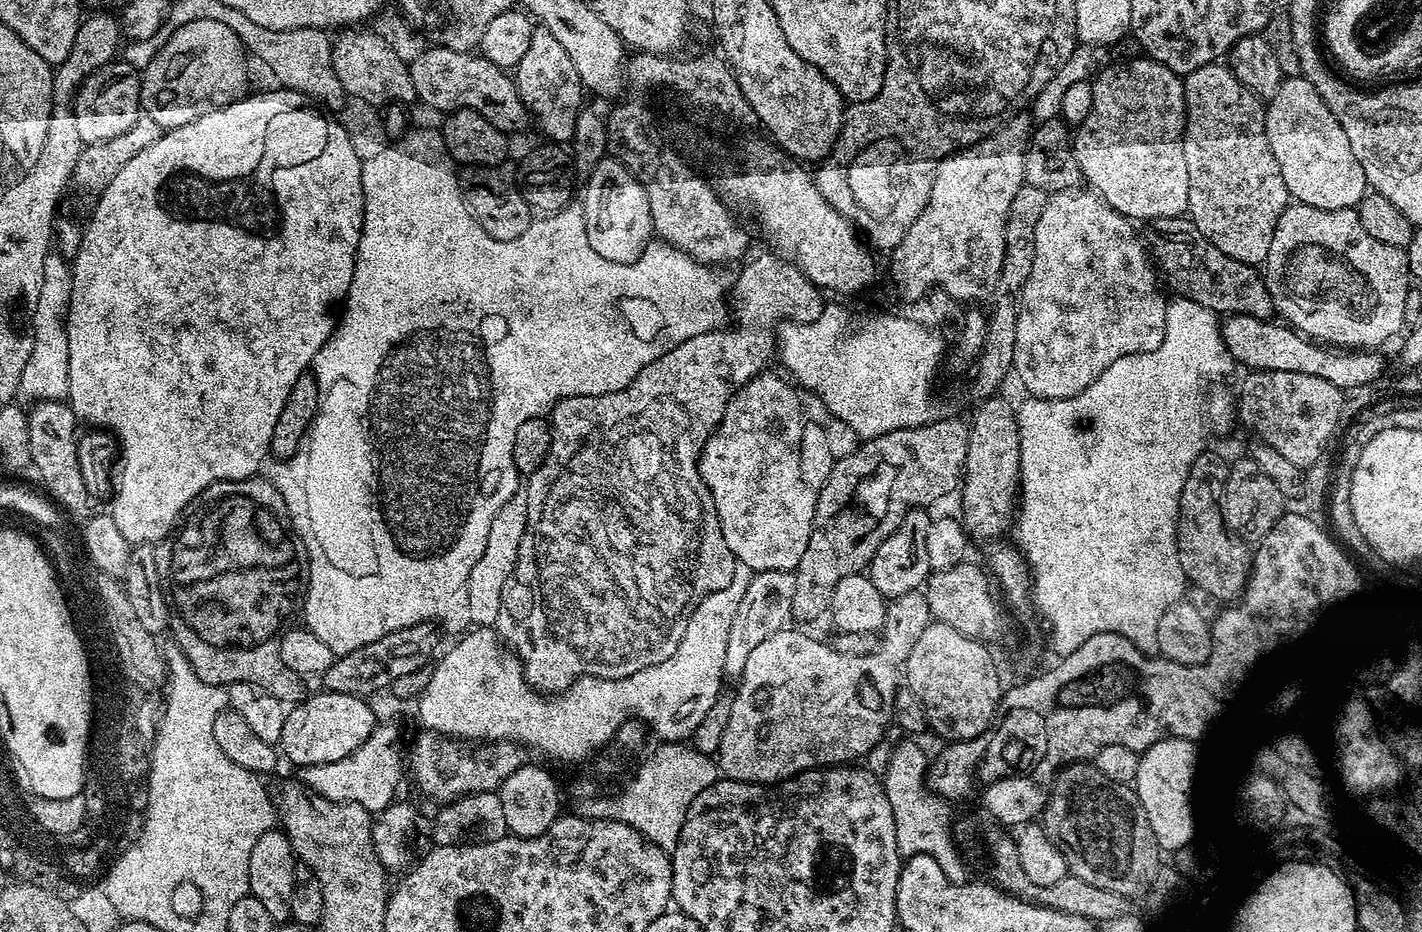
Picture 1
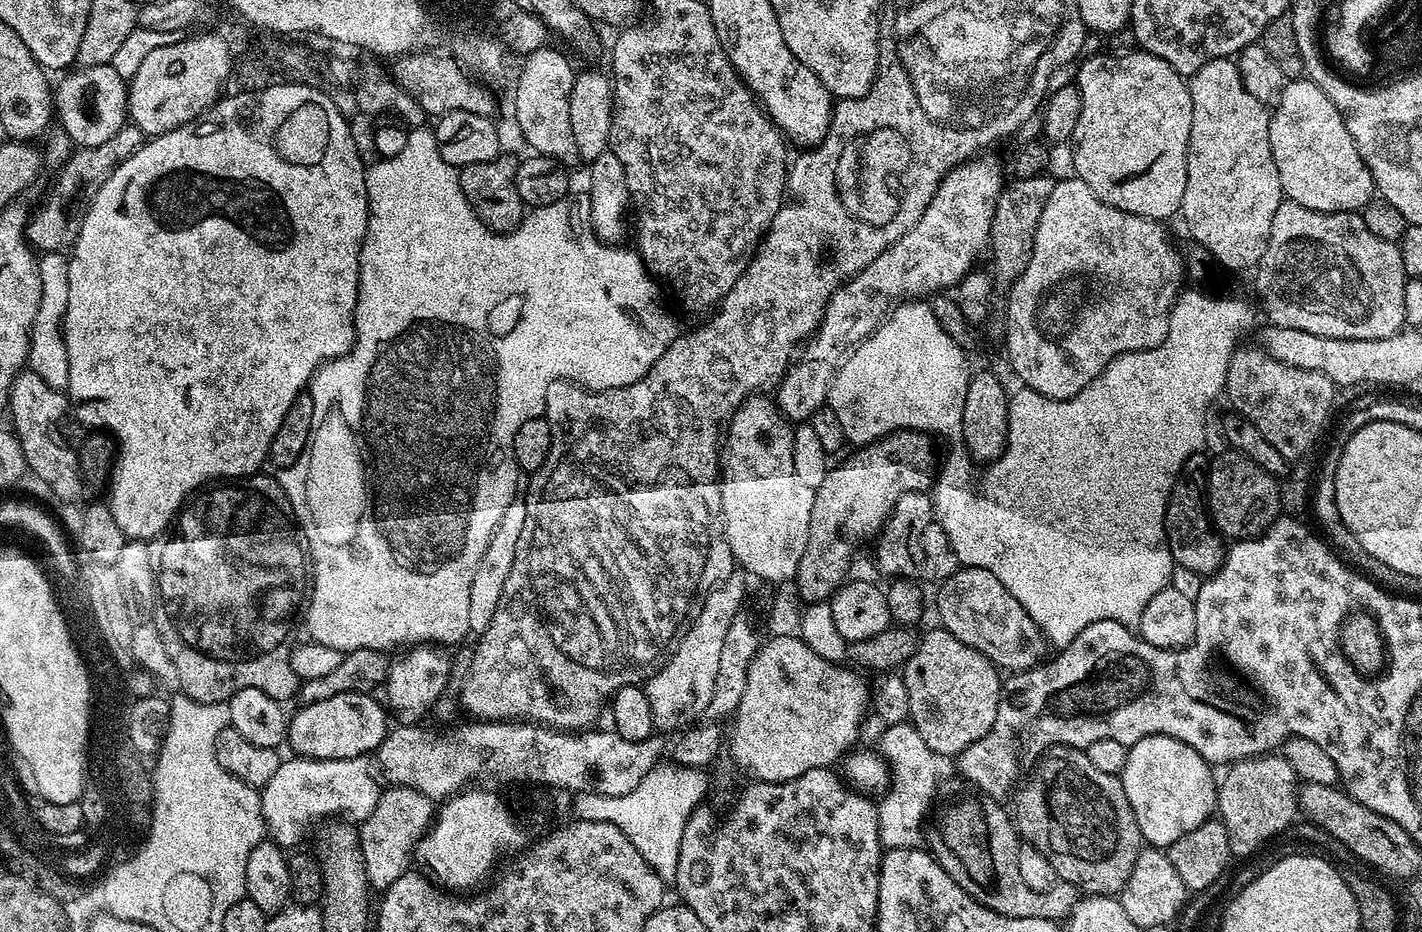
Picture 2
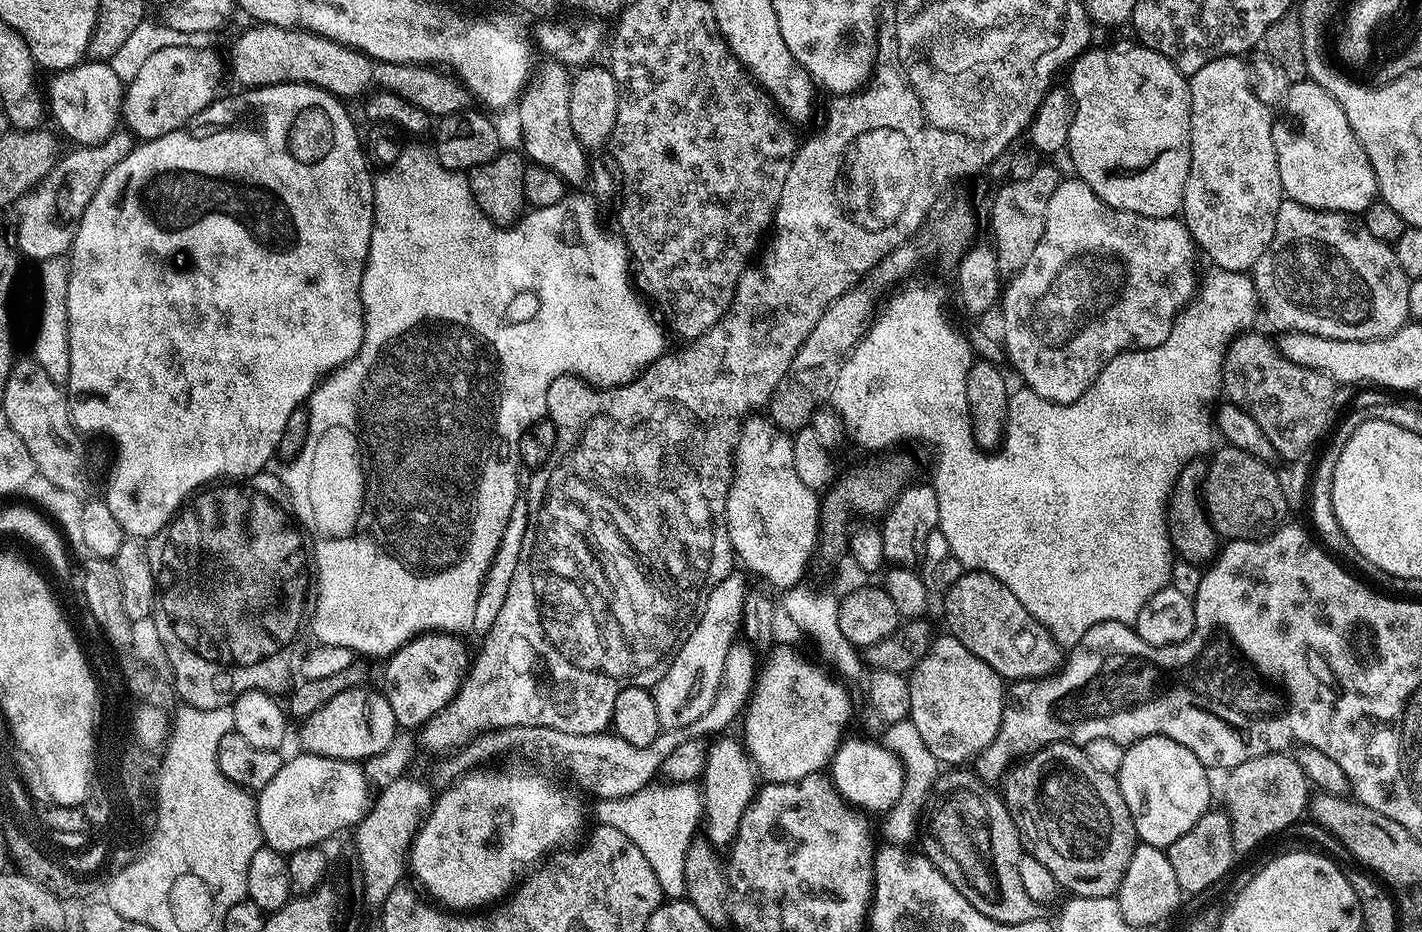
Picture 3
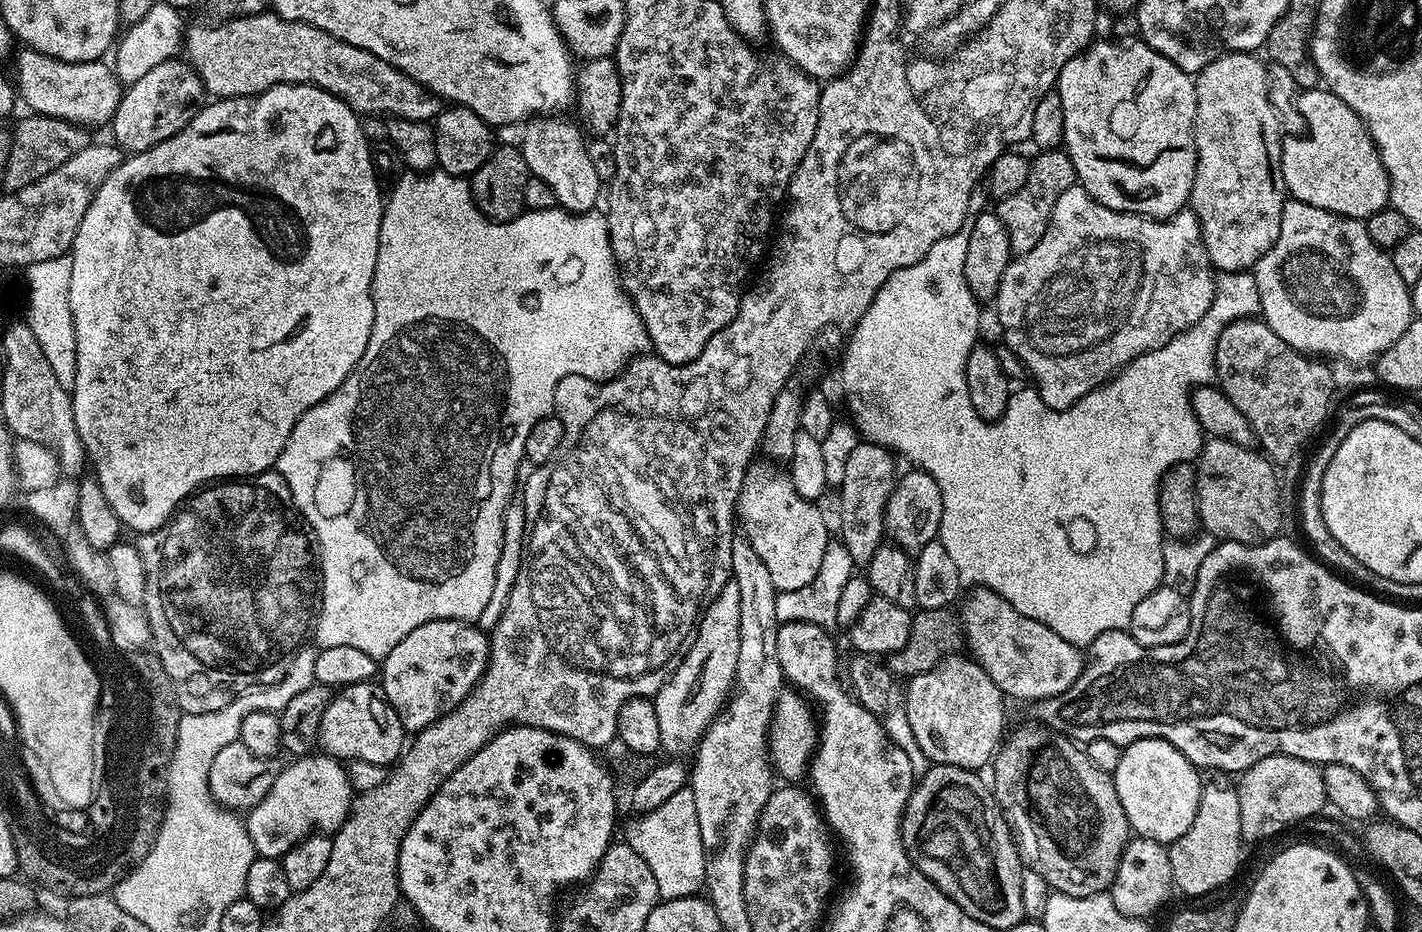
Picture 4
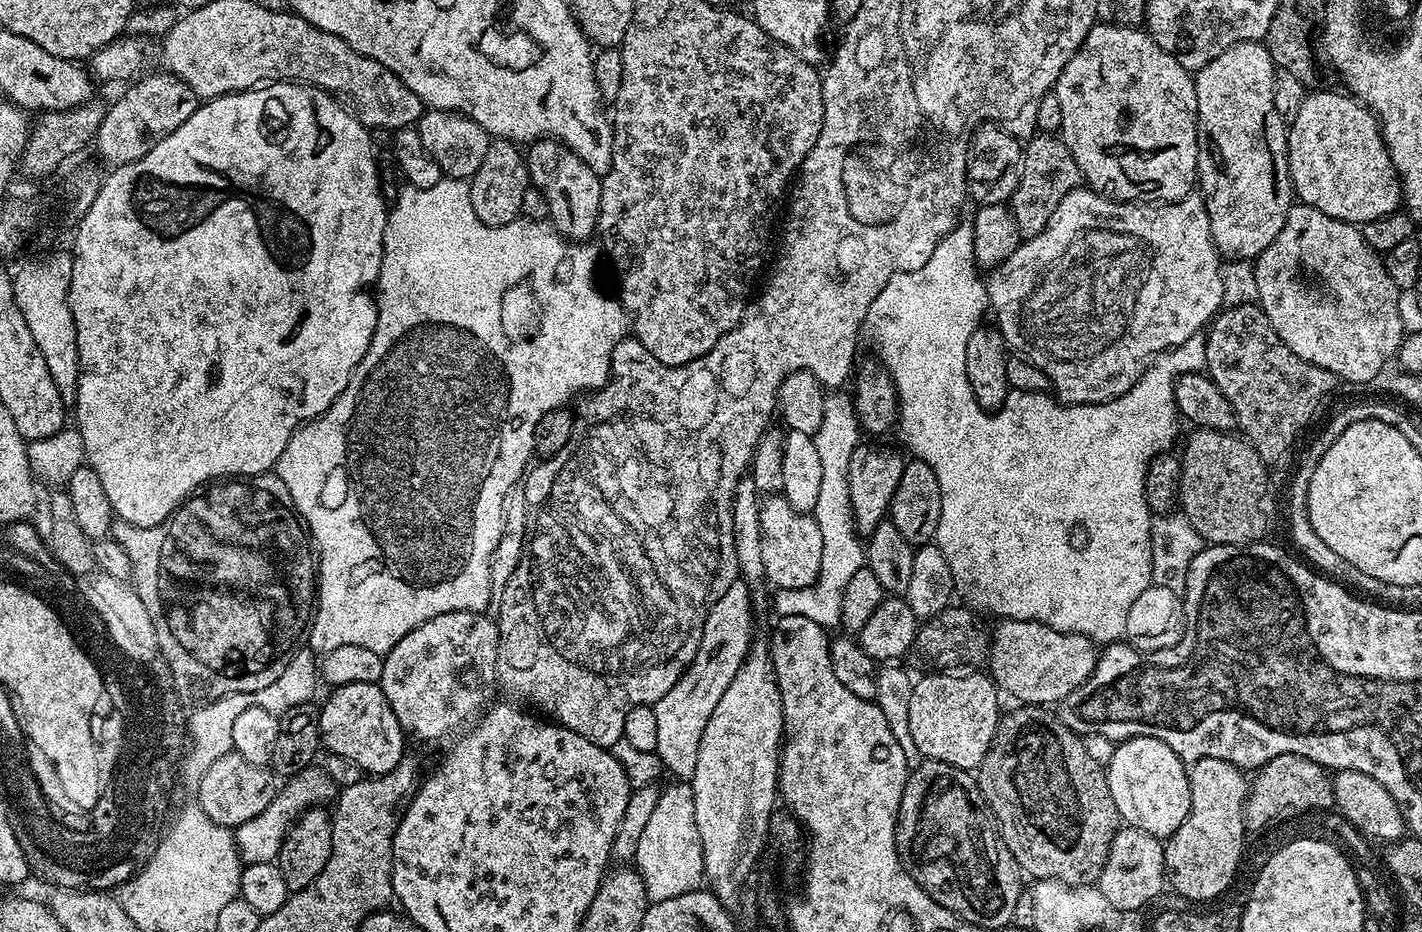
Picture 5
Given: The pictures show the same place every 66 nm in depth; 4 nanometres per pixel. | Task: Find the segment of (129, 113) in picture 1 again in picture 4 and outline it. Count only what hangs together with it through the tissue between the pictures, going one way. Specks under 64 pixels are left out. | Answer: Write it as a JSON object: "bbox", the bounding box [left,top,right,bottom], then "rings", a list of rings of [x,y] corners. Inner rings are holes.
{"bbox":[14,46,122,125],"rings":[[[27,46],[19,49],[16,56],[16,76],[14,84],[19,99],[25,109],[38,116],[62,118],[71,124],[107,125],[118,110],[122,95],[122,85],[116,79],[115,71],[104,62],[91,60],[85,64],[71,64],[50,58]]]}

